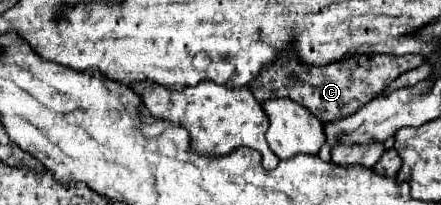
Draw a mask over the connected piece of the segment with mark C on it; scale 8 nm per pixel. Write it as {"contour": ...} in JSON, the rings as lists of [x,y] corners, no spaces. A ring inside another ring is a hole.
{"contour":[[[283,53],[281,61],[277,61],[277,65],[269,65],[269,69],[263,69],[261,77],[257,77],[257,81],[253,81],[253,85],[249,87],[259,103],[265,97],[289,97],[299,105],[305,105],[317,119],[327,123],[353,115],[361,105],[369,103],[375,95],[383,93],[401,73],[407,73],[409,69],[421,65],[421,61],[423,57],[417,55],[381,55],[381,71],[359,73],[353,65],[345,61],[325,65],[325,69],[305,69],[305,65],[297,61],[297,57],[289,57],[289,53]]]}

